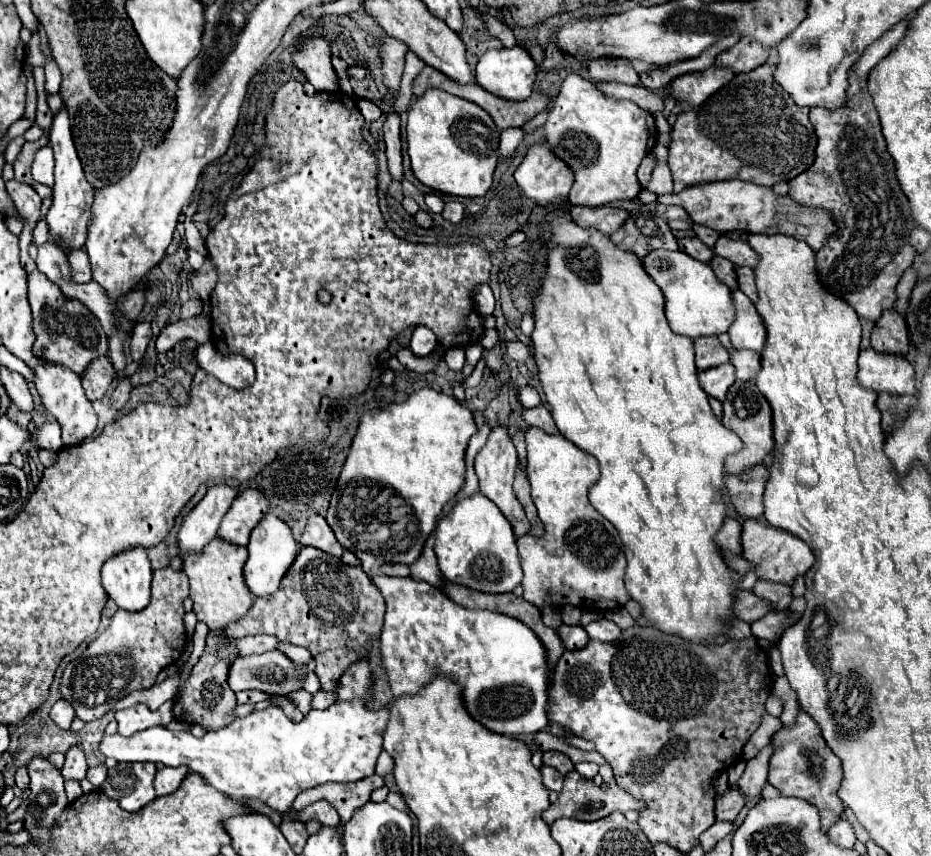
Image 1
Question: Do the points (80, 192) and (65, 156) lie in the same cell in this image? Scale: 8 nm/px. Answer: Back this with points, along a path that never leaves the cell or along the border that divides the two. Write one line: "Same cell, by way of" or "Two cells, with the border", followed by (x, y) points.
Same cell, by way of (71, 179)

